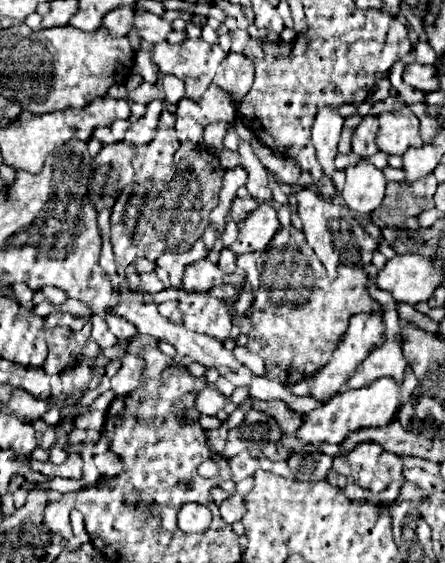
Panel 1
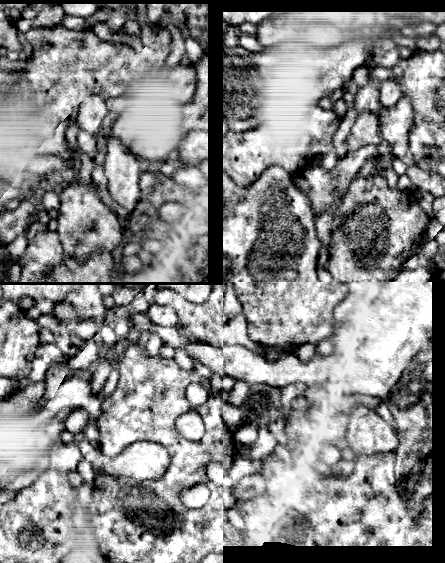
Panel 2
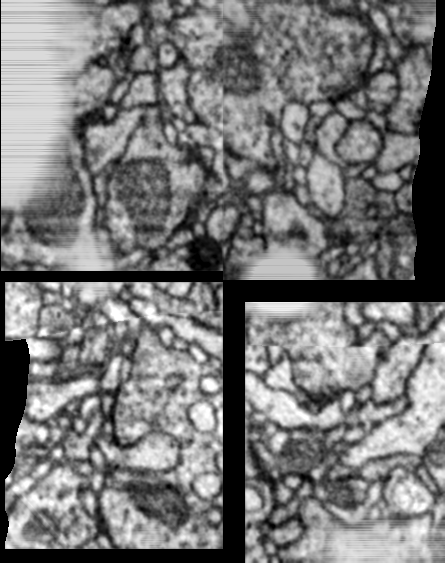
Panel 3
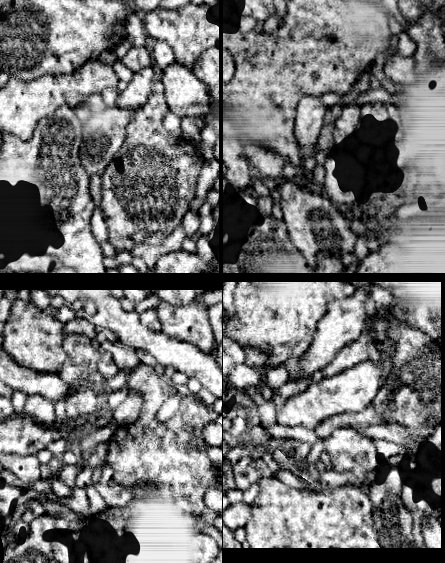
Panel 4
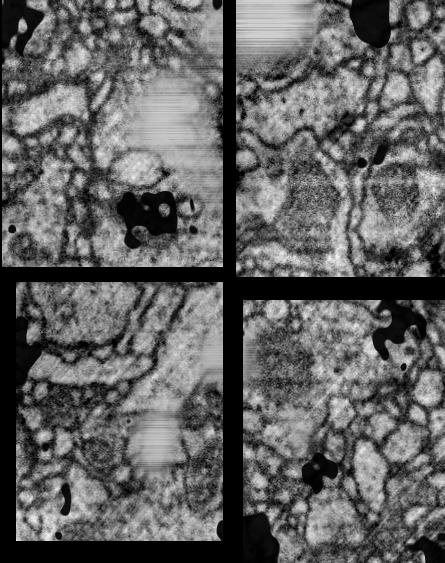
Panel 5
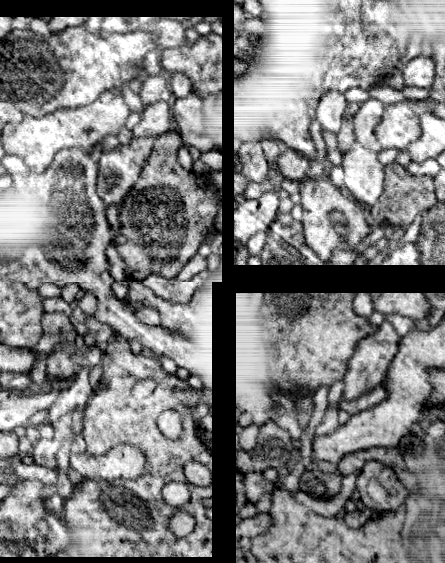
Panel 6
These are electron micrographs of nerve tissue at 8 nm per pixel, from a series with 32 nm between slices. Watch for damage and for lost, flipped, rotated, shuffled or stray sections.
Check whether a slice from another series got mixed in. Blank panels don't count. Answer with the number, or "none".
none

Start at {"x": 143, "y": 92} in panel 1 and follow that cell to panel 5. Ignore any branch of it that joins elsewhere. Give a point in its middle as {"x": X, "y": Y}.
{"x": 400, "y": 59}

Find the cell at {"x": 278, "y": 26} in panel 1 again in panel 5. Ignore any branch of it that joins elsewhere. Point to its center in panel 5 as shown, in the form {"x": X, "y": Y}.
{"x": 277, "y": 308}

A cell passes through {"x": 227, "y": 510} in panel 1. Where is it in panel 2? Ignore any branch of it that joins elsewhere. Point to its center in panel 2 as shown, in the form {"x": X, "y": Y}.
{"x": 250, "y": 486}

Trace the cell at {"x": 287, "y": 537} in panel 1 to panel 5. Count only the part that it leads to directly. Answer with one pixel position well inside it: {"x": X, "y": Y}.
{"x": 145, "y": 529}

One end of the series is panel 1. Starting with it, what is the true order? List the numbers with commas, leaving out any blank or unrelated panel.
1, 4, 6, 3, 2, 5

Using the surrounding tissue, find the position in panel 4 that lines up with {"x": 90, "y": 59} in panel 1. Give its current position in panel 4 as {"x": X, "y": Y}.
{"x": 80, "y": 26}

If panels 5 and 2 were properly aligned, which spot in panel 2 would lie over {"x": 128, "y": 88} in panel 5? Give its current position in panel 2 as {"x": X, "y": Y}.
{"x": 135, "y": 378}

